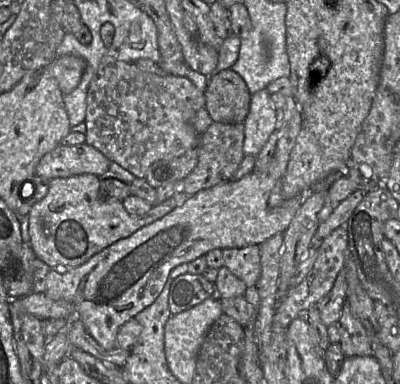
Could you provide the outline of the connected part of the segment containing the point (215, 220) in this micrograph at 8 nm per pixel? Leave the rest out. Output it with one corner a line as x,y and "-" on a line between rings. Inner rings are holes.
286,98
285,107
277,110
279,140
267,171
252,171
239,180
232,179
186,197
164,217
116,241
80,266
65,271
51,268
46,275
46,296
72,303
87,332
103,349
111,350
116,347
119,328
156,300
176,266
205,256
213,249
260,246
274,235
284,233
304,197
285,199
277,207
269,207
268,203
271,192
282,184
302,127
295,98

